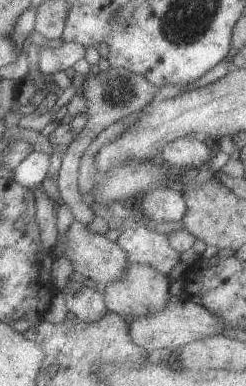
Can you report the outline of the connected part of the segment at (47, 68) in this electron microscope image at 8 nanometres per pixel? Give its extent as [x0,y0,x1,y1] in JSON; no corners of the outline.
[39,42,87,75]

